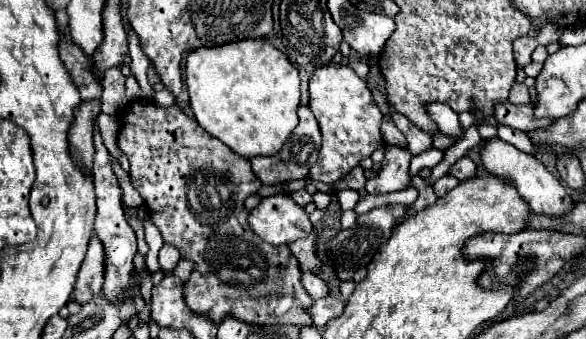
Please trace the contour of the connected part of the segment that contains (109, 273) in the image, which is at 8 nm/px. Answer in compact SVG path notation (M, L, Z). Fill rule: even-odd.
M96 130L94 134L94 146L96 146L96 154L94 154L94 188L96 188L96 236L100 238L100 242L104 244L104 292L108 294L110 300L114 300L116 294L120 294L122 286L128 284L128 276L134 268L132 258L136 254L136 234L130 228L130 224L124 218L124 208L122 208L122 190L118 186L118 180L110 168L110 156L108 150L100 138L100 132Z

